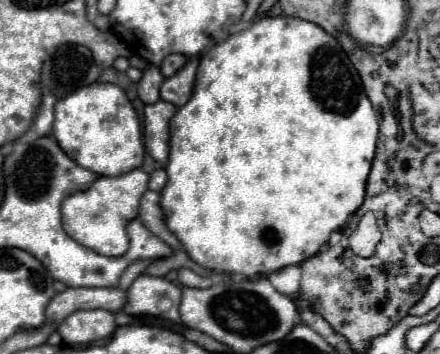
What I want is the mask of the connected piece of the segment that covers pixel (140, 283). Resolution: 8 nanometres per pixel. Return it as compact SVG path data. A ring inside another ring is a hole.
M141 275L133 281L127 291L125 313L129 315L149 315L179 324L185 328L179 318L181 287L165 277Z

